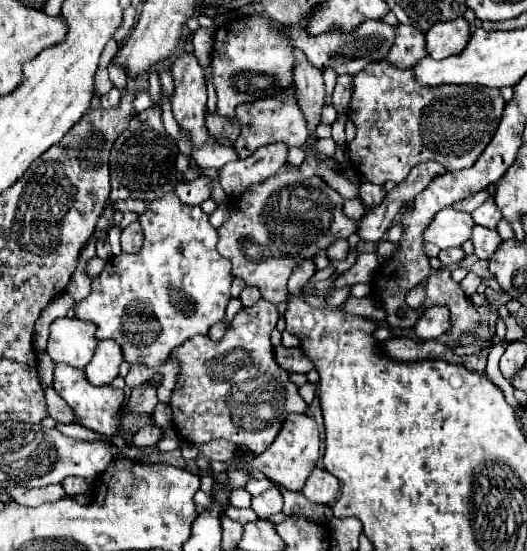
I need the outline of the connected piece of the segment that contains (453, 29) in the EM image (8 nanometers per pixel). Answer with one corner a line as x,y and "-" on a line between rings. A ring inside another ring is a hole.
463,17
437,23
425,35
427,51
433,59
445,59
451,55
459,55
463,47
467,45
469,37
471,37
469,23

